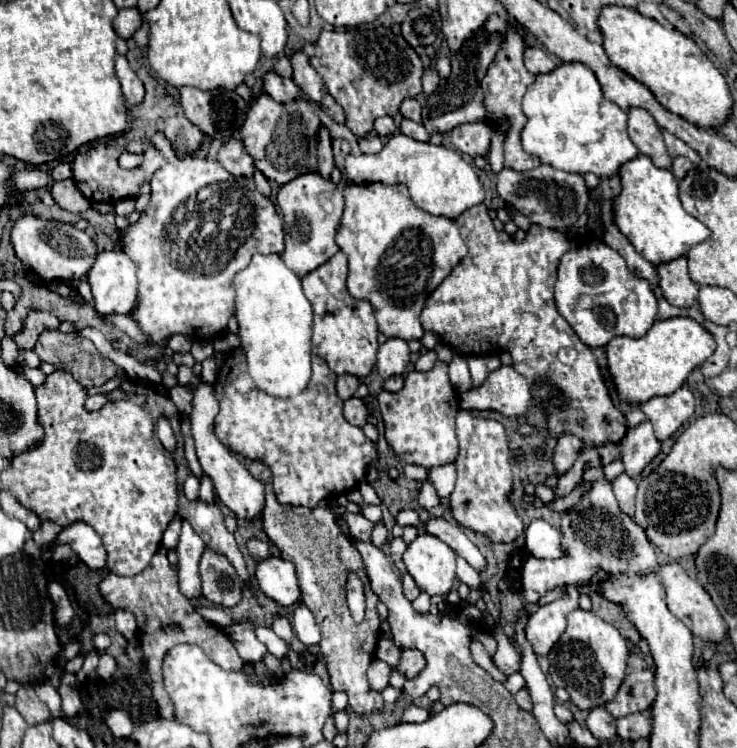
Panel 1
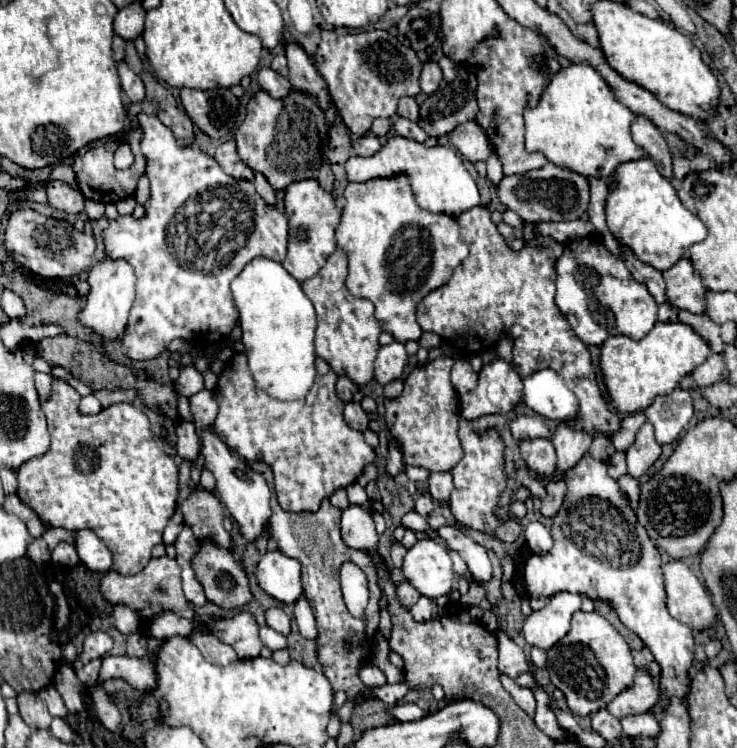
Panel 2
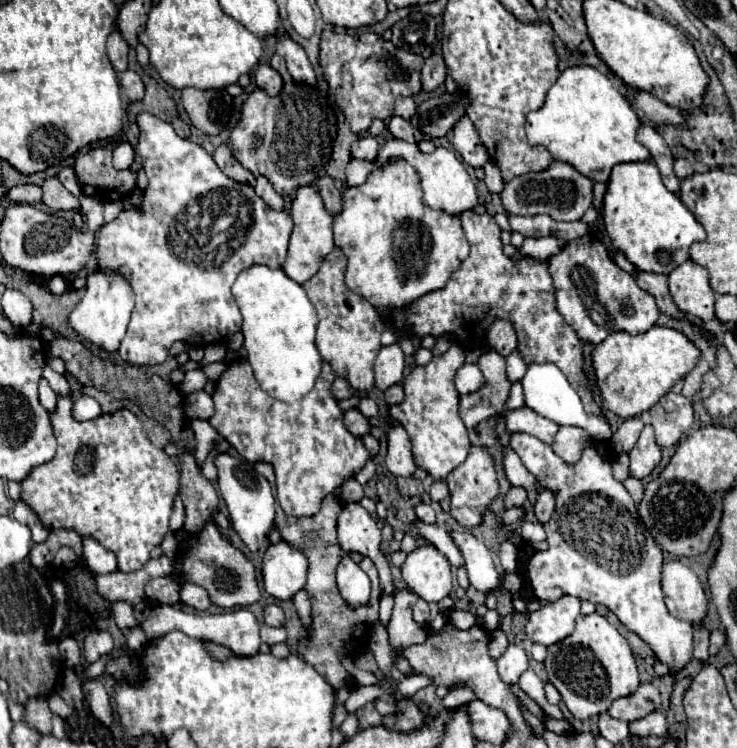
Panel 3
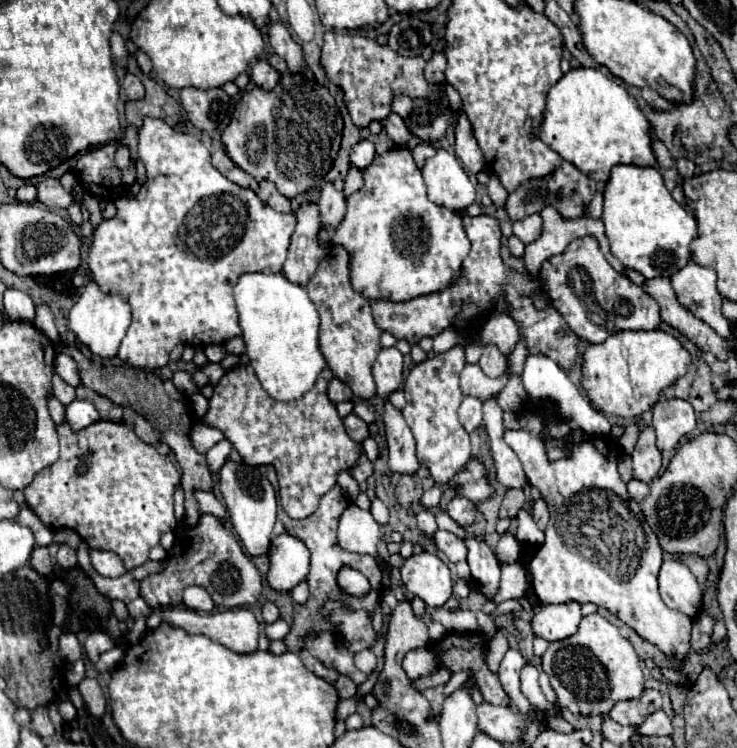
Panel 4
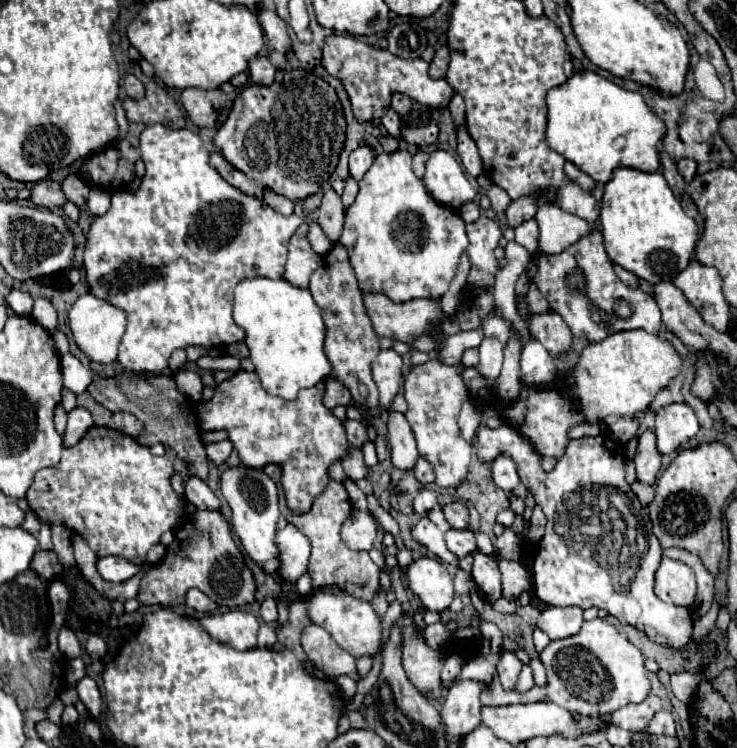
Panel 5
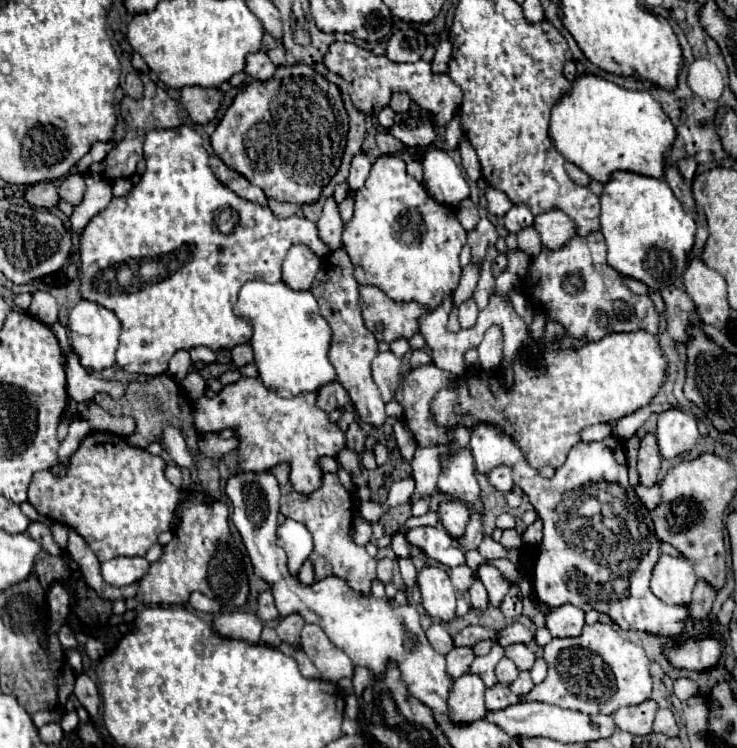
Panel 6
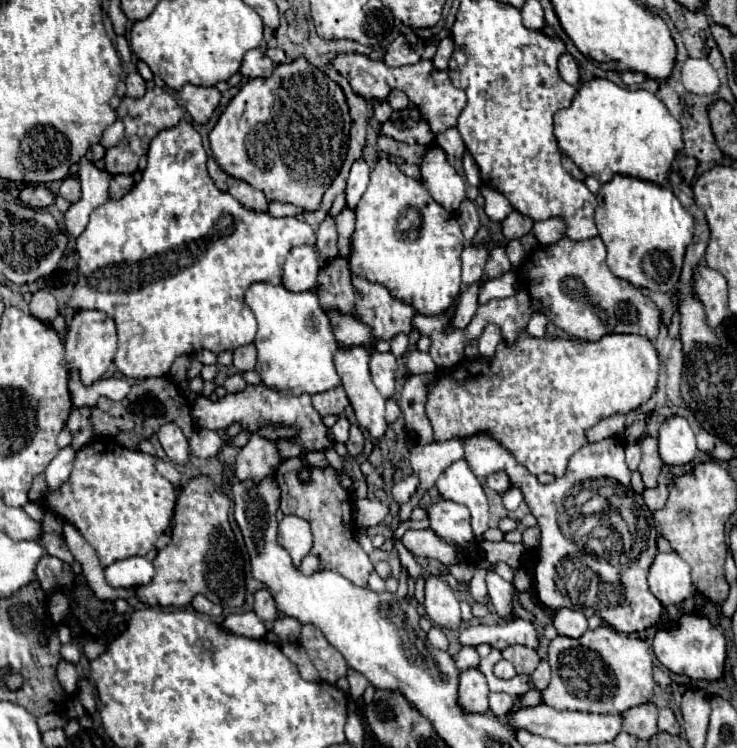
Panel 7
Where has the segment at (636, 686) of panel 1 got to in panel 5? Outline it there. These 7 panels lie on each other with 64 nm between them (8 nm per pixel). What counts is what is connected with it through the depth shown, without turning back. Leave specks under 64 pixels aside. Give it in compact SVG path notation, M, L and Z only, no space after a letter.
M650 694L646 700L640 704L626 704L610 714L610 722L630 730L630 732L644 732L648 726L648 720L662 708L662 700L654 694Z

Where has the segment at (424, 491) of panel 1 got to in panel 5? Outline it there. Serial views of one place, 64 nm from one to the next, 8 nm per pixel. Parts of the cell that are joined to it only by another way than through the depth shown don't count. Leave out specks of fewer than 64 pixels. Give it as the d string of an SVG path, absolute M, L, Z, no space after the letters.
M422 516L416 524L416 528L412 530L414 538L424 544L432 554L436 554L438 558L442 558L444 562L448 564L458 564L456 556L452 556L452 552L448 552L448 548L444 548L444 536L442 532L438 530L438 526L428 518L428 516Z

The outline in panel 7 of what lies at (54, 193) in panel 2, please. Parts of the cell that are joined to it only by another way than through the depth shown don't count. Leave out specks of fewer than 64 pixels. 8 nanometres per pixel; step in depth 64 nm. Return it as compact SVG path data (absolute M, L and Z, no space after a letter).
M30 184L20 192L20 200L30 208L48 208L54 204L54 194L46 184Z

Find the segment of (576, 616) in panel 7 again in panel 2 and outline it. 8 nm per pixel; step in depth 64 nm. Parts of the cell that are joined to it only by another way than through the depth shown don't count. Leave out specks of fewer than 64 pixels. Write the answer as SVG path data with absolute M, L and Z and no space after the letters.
M558 592L550 598L548 606L532 612L524 622L524 636L530 646L540 650L552 648L570 628L570 618L580 610L583 596Z

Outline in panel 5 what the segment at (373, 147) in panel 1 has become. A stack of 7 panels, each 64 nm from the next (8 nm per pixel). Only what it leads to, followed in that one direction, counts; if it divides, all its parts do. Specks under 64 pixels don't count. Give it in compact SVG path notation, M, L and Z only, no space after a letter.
M362 144L358 146L352 154L350 154L350 174L356 176L356 180L362 180L364 172L370 168L374 160L374 152L368 144Z

